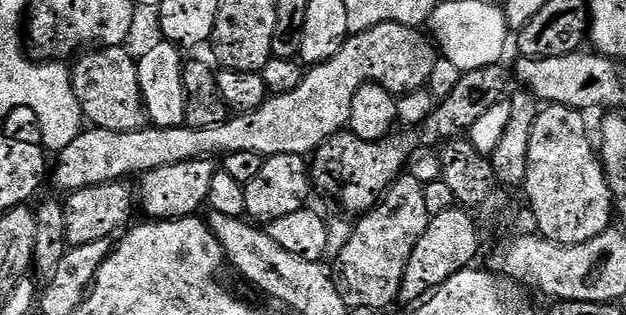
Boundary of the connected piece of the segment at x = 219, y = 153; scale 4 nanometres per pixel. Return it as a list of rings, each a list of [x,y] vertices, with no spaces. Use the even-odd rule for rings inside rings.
[[[401,23],[374,25],[365,32],[349,35],[342,50],[321,64],[313,64],[305,71],[303,78],[286,94],[269,95],[262,106],[249,112],[229,115],[227,120],[205,128],[153,128],[145,126],[138,130],[106,130],[95,126],[82,130],[66,150],[55,153],[54,163],[50,168],[50,184],[60,194],[77,192],[86,186],[102,186],[115,180],[127,181],[128,176],[139,178],[150,170],[159,170],[161,166],[174,166],[174,162],[187,160],[203,160],[205,158],[223,158],[230,154],[239,154],[241,150],[250,150],[265,158],[274,154],[298,154],[307,157],[325,144],[337,132],[348,128],[350,118],[350,102],[354,102],[354,94],[364,84],[377,84],[396,96],[423,89],[433,73],[438,59],[435,43],[415,25],[402,26]]]

